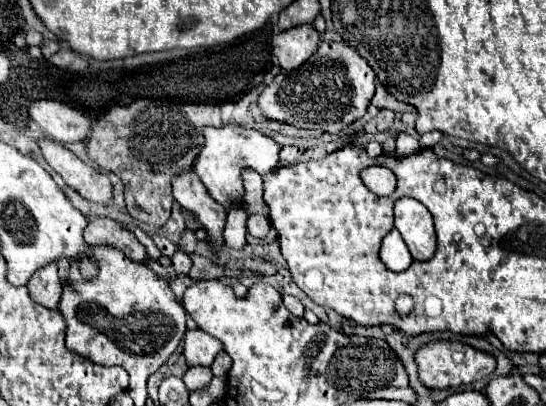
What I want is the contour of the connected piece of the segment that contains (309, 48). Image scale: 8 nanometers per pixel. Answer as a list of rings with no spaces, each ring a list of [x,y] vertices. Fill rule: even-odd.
[[[299,25],[277,33],[271,39],[271,51],[285,71],[303,65],[319,47],[319,33],[313,25]]]

